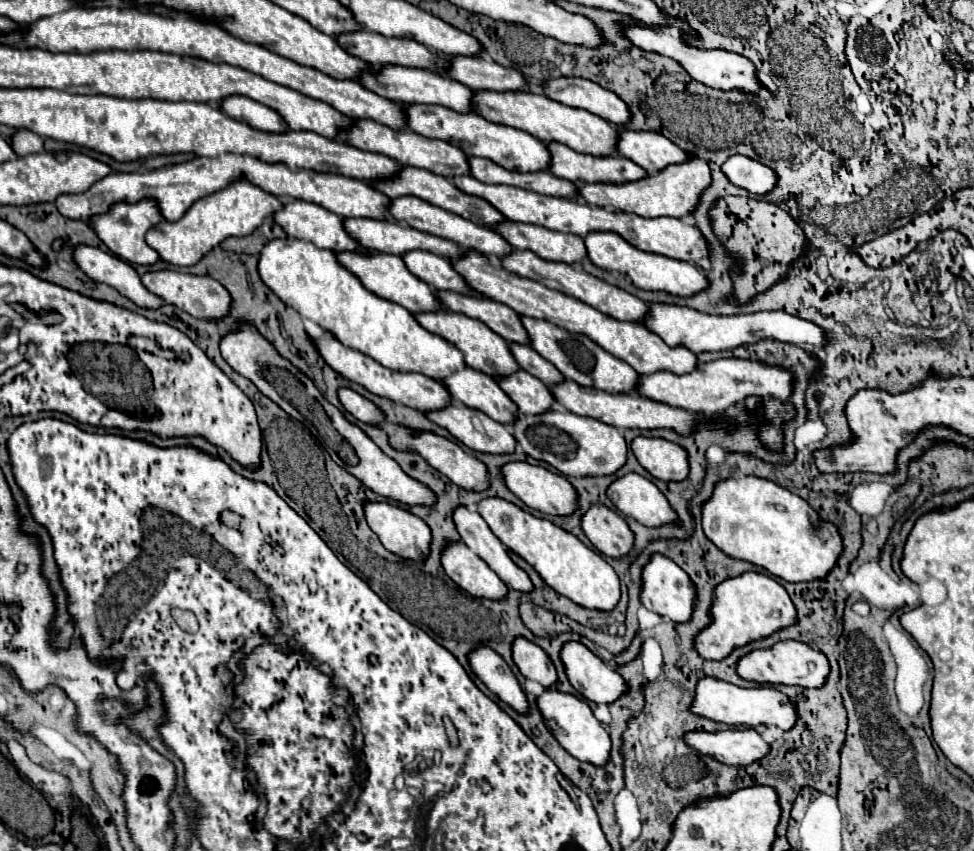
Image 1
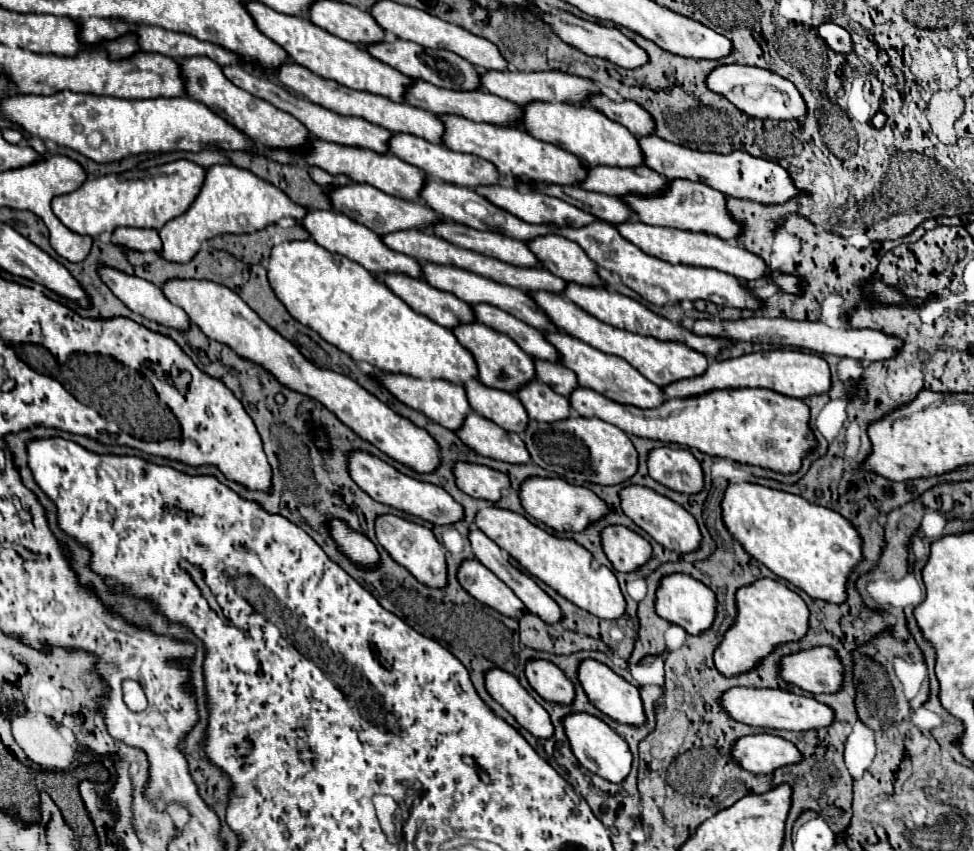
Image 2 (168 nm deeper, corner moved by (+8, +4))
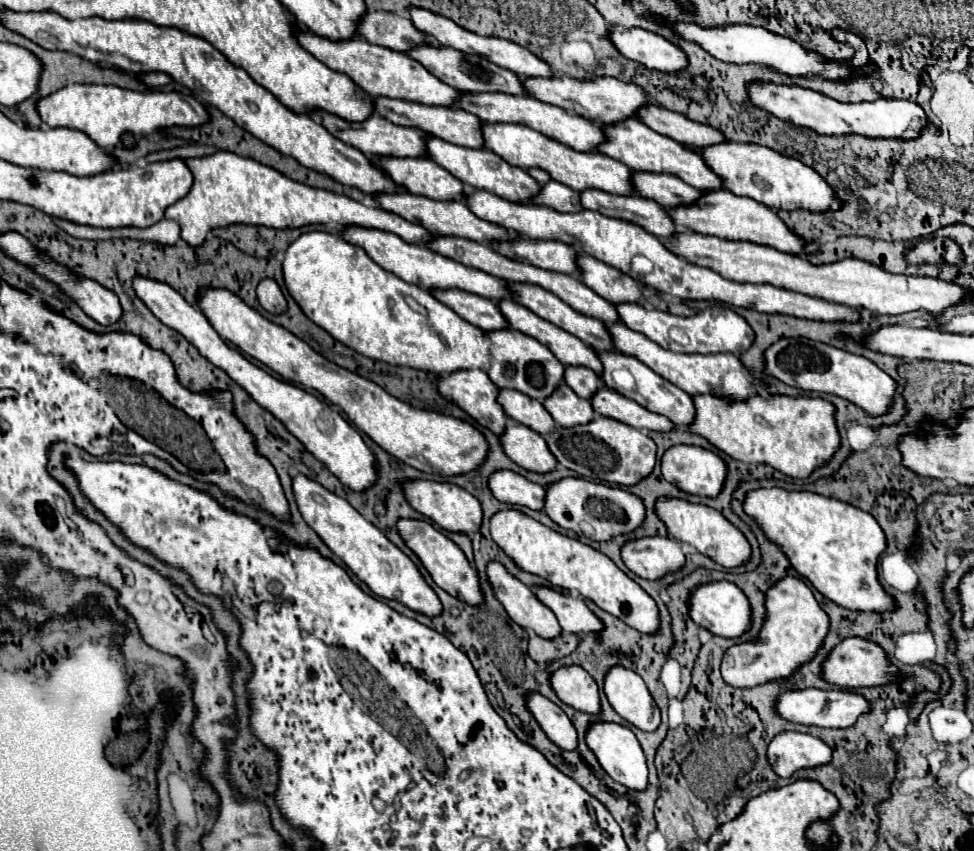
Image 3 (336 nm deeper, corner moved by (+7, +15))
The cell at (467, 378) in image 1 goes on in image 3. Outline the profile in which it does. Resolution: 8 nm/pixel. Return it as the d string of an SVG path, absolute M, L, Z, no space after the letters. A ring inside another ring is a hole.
M500 389L496 399L510 419L534 429L540 435L548 433L548 429L552 429L554 425L550 413L542 407L538 399L532 399L524 393L516 393L514 389Z

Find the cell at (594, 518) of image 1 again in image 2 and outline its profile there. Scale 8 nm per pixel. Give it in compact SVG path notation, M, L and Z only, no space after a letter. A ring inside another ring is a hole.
M625 526L603 530L603 550L617 572L635 572L653 558L651 544Z

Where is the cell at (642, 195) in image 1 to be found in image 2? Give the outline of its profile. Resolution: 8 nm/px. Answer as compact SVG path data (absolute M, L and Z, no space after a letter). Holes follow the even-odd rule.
M671 180L667 192L661 196L631 194L621 200L639 214L639 222L643 222L643 224L679 228L679 230L691 230L691 232L705 232L705 234L719 236L721 240L737 240L743 232L743 226L737 220L733 220L733 216L727 210L727 196L723 192L715 192L707 184L699 184L699 182L691 182L691 180Z

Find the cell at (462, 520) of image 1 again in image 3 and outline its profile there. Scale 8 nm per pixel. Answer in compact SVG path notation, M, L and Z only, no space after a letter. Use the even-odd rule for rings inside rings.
M534 587L534 595L556 615L562 631L566 633L590 633L600 631L600 619L586 607L582 599L564 595L552 587Z

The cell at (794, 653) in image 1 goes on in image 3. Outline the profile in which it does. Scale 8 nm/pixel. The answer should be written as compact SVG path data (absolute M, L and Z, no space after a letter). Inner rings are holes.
M848 637L844 641L840 641L830 653L828 657L822 661L820 665L820 677L832 685L838 687L846 687L846 689L858 689L858 687L874 687L874 685L884 685L884 683L892 683L898 679L896 667L888 663L884 651L870 641L864 641L860 637Z

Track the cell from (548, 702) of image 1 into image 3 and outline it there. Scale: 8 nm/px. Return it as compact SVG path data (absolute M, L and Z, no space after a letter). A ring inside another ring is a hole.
M594 721L588 725L586 731L586 745L590 747L590 751L598 757L598 763L602 765L602 769L618 783L622 783L624 787L630 789L646 789L648 785L648 767L646 767L646 759L642 753L642 747L636 739L636 735L618 723L608 723L608 721Z

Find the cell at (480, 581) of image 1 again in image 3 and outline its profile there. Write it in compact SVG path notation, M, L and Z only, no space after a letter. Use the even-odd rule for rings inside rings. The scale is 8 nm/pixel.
M490 561L486 565L486 575L496 599L504 605L514 623L540 637L556 637L562 633L554 613L534 597L528 585L510 575L502 563Z

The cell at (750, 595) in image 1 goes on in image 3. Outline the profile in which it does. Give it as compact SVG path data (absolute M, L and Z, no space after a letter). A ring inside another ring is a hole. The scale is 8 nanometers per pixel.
M798 577L778 579L764 593L766 617L762 621L762 629L754 641L744 641L732 645L722 657L722 677L726 683L736 687L754 687L774 679L786 679L790 673L812 659L816 649L822 645L828 633L828 615L820 609L812 591Z

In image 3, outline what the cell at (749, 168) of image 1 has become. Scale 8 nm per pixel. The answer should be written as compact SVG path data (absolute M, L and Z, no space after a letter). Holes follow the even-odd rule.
M722 141L708 147L688 147L690 151L698 153L704 163L722 179L722 185L742 197L750 197L758 203L768 205L770 209L810 209L810 211L828 211L838 209L840 203L834 199L832 187L810 167L804 163L780 155L768 147L754 145L754 143L734 143Z

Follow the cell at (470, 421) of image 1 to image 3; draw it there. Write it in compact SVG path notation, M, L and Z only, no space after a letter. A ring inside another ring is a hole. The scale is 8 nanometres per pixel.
M506 421L504 433L498 435L500 445L504 453L518 463L520 467L536 473L548 473L556 467L556 459L552 453L548 453L548 447L544 445L544 437L526 425Z

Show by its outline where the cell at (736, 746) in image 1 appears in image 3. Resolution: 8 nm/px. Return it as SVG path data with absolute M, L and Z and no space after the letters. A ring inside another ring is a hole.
M782 731L768 743L766 757L776 775L790 777L796 769L828 763L832 749L828 749L828 745L824 745L824 741L818 737L796 731Z

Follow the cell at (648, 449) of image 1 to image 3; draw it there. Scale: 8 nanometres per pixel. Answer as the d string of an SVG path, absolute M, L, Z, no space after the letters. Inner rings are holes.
M674 445L660 459L666 481L692 495L716 497L726 477L726 463L712 451L696 445Z

